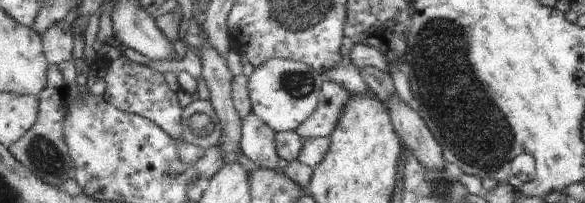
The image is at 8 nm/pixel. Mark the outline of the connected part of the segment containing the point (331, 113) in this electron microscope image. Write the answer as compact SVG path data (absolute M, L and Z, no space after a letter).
M325 81L319 107L316 108L314 115L298 128L298 134L303 139L330 137L336 130L338 120L342 118L344 106L352 100L352 96L353 94L348 92L344 86L340 86L338 82Z

